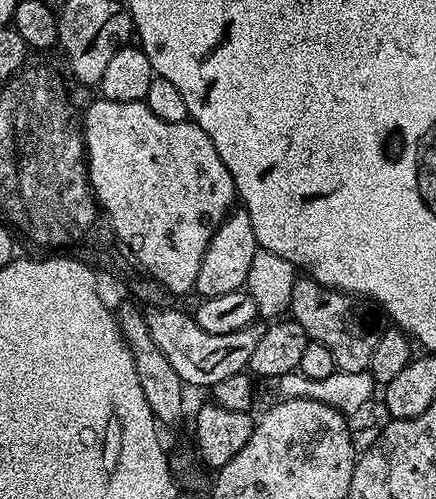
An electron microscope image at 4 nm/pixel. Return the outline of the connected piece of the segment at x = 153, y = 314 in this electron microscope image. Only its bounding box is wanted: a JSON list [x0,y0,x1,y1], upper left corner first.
[145,306,266,389]

